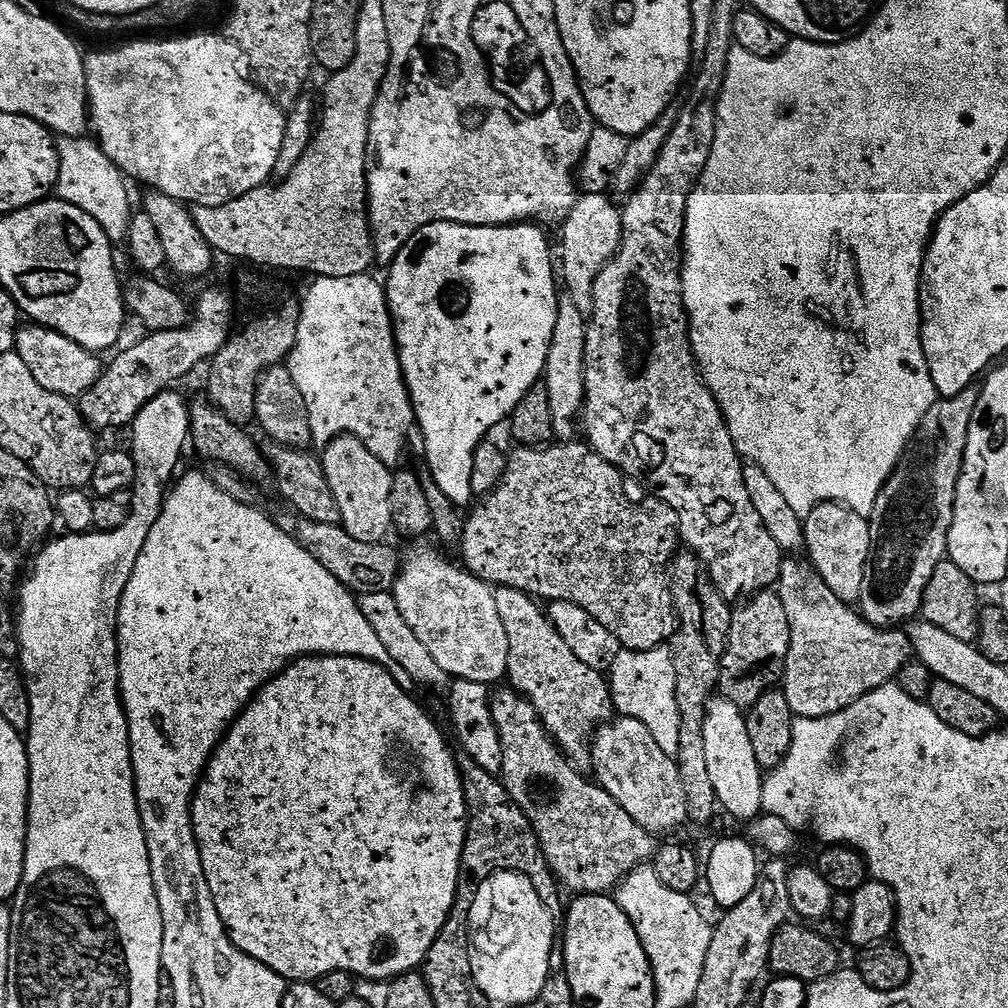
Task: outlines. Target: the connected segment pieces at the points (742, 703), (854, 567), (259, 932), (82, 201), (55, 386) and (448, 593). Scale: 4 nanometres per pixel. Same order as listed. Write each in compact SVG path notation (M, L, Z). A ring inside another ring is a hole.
M769 590L749 596L732 613L730 634L720 663L719 695L742 710L754 707L762 694L773 691L783 681L789 650L790 621L786 618L779 591Z
M819 504L812 513L803 517L804 522L804 548L808 552L807 559L813 568L822 578L822 582L826 582L826 586L830 586L830 590L834 590L834 594L838 594L838 598L842 598L842 602L855 605L862 594L862 578L866 578L866 562L870 554L870 523L865 517L858 515L854 510L850 510L845 504Z
M304 656L300 660L293 660L288 667L272 677L263 688L257 692L256 697L248 703L237 720L229 726L224 733L224 739L212 754L208 767L199 784L196 785L196 794L192 798L192 829L198 842L198 850L202 858L202 870L206 874L206 882L210 886L210 894L214 898L214 906L218 910L218 918L222 918L224 929L228 937L232 939L232 945L242 950L250 958L262 962L270 970L274 970L279 976L288 982L316 982L320 977L331 972L346 971L355 978L361 980L382 980L391 982L398 976L404 976L408 972L415 972L423 965L428 957L428 952L434 946L438 934L446 926L448 916L456 905L456 891L460 889L462 877L460 875L460 863L462 862L462 850L468 833L468 808L467 796L464 793L463 778L460 776L460 767L457 757L452 754L452 748L444 737L444 732L424 713L422 705L416 701L417 697L408 693L382 666L375 664L373 660L363 660L357 656Z
M64 138L58 144L60 150L60 173L54 192L59 199L86 210L98 226L113 242L124 242L128 238L128 227L134 215L132 200L128 197L128 184L120 167L107 156L99 143L92 138Z
M28 322L21 327L16 335L16 355L26 362L30 374L38 381L38 386L46 386L59 396L79 398L98 382L102 373L101 357L84 349L78 342L71 341L61 332L46 328L42 324Z
M418 546L405 551L392 593L410 630L450 678L490 686L507 677L508 639L491 585L456 568L436 551Z

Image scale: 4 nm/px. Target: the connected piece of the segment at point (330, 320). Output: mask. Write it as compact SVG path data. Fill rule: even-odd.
M365 274L354 278L326 278L325 276L315 277L300 304L300 321L298 322L297 342L294 343L293 352L286 361L290 375L294 378L294 384L298 386L299 393L306 400L306 408L309 410L310 434L312 443L316 446L329 444L339 436L353 436L358 438L378 458L378 462L389 466L396 466L396 463L404 456L404 447L408 444L408 431L413 431L416 424L416 411L412 408L412 399L408 393L408 387L402 374L400 365L400 352L396 349L396 330L392 326L392 312L388 309L388 294L383 283L375 280L375 275Z

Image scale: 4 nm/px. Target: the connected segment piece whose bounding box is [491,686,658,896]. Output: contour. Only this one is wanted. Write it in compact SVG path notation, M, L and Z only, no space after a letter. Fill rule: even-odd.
M508 686L500 689L501 692L491 693L493 720L503 753L500 776L510 798L526 814L540 839L547 871L549 868L557 882L576 896L611 893L635 868L647 865L655 857L657 837L638 826L595 779L569 763L525 695ZM535 784L545 784L552 791L549 804L536 801L532 789Z

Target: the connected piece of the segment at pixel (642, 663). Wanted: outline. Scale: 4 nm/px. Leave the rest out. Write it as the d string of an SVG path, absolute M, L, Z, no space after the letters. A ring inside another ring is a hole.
M661 646L645 652L620 651L612 663L610 685L615 711L620 716L629 716L642 722L642 726L650 730L654 742L658 742L658 747L675 758L678 754L680 715L671 647Z

